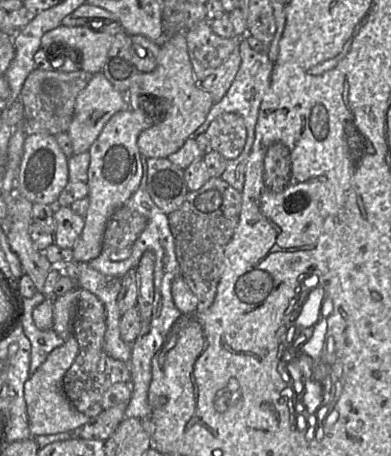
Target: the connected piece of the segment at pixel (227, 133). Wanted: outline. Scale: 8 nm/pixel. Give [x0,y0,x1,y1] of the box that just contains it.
[203,113,247,160]

